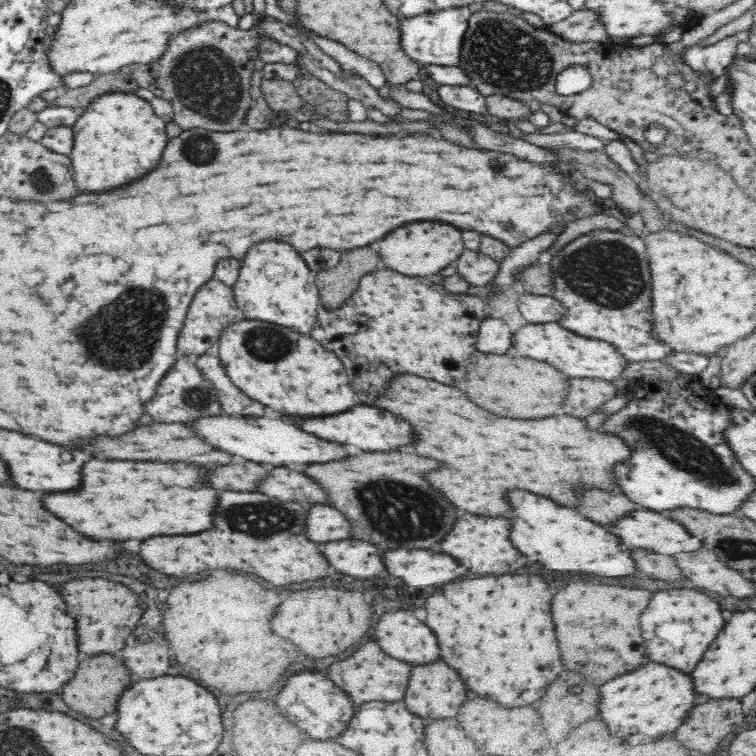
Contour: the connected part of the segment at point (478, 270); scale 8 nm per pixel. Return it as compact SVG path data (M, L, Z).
M469 250L458 262L458 272L474 286L486 286L496 280L500 262L482 251Z

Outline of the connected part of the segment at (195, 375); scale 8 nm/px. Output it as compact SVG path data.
M179 355L176 364L168 370L168 374L160 382L160 388L156 390L160 392L156 392L156 400L148 404L148 414L158 422L192 422L198 418L222 414L218 389L214 388L214 383L198 368L196 359L192 356Z

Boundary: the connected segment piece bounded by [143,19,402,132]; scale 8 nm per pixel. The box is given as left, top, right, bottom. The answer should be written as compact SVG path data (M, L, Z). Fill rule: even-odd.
M221 19L174 36L162 58L151 62L148 70L143 70L144 94L170 102L174 109L173 121L183 130L240 130L246 122L246 114L254 106L250 84L252 74L256 72L254 62L261 59L263 46L260 44L265 41L282 43L296 49L300 53L303 71L310 72L327 86L339 90L350 99L360 99L364 106L374 105L380 108L390 120L402 120L402 106L394 99L388 98L384 92L377 91L359 76L346 78L341 73L338 63L320 51L313 42L300 36L288 24L273 19L258 19L249 30L232 28Z

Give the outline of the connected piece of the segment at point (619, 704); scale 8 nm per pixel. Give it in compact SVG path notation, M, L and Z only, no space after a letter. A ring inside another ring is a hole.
M656 662L644 664L634 672L620 674L604 682L598 690L602 722L606 722L612 736L620 736L628 744L646 744L678 728L696 698L692 692L692 678Z

